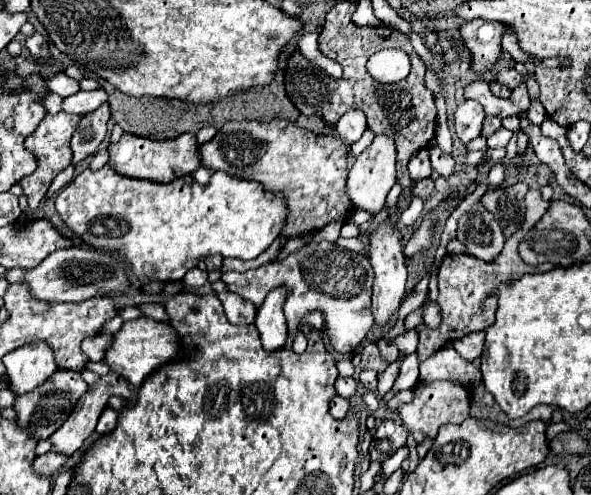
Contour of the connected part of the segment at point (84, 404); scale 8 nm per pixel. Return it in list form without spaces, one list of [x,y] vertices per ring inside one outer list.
[[[91,385],[89,391],[75,405],[69,419],[49,437],[53,445],[51,451],[71,457],[83,445],[83,441],[95,431],[97,419],[101,411],[107,407],[107,399],[111,395],[135,401],[135,389],[129,389],[129,385]]]

